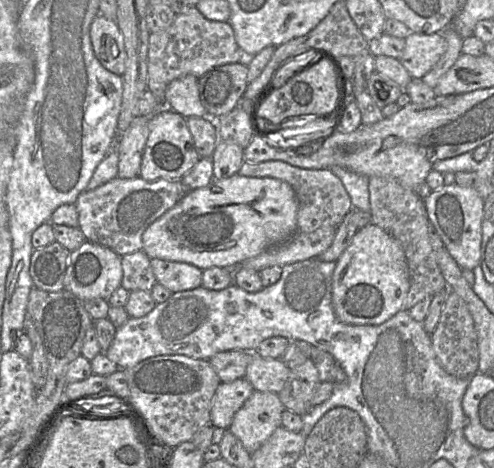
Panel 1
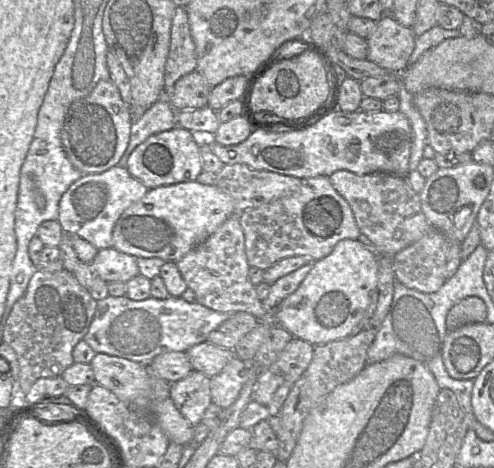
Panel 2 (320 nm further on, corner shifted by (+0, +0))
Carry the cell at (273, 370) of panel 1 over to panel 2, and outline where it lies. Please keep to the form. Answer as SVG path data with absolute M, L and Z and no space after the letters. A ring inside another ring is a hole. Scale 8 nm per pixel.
M207 341L196 344L187 350L194 371L208 377L217 375L236 355L233 349L226 349Z

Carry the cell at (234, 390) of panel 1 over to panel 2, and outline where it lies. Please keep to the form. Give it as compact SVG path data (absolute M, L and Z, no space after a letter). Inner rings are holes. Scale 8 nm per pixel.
M193 370L185 378L175 382L169 382L171 400L181 414L193 425L201 422L205 410L212 403L210 379L211 377Z

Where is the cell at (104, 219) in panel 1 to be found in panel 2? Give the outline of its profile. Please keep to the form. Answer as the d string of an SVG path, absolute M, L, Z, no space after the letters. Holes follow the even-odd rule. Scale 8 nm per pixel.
M113 166L102 173L83 175L62 195L59 202L58 222L67 235L77 235L98 250L110 248L113 246L113 229L117 220L148 190L124 167Z

